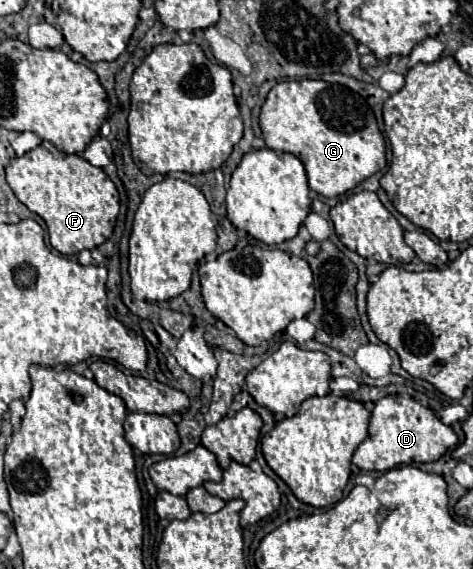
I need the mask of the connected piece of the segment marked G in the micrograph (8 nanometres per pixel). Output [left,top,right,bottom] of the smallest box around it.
[260,79,386,197]

